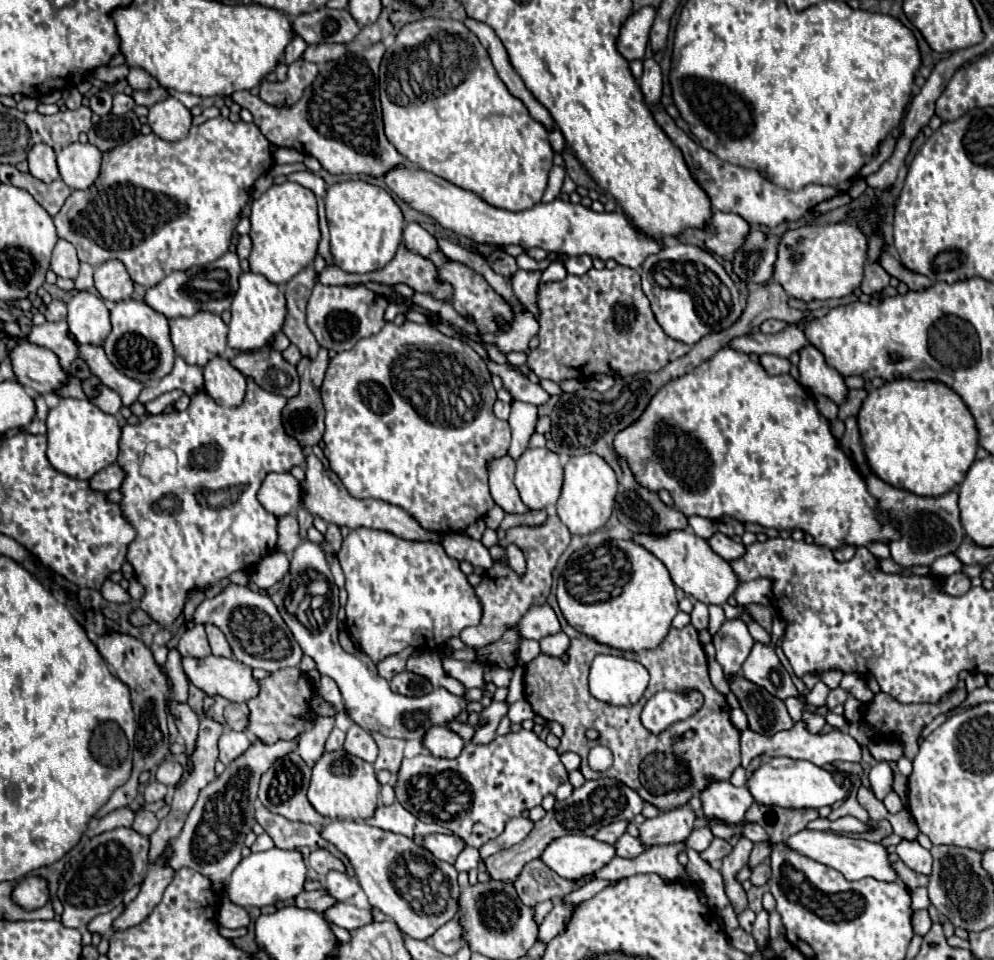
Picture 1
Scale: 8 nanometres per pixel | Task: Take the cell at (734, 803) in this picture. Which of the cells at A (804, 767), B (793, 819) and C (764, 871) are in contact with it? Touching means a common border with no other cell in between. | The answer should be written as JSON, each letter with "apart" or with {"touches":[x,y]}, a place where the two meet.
{"A":{"touches":[750,793]},"B":{"touches":[747,811]},"C":"apart"}

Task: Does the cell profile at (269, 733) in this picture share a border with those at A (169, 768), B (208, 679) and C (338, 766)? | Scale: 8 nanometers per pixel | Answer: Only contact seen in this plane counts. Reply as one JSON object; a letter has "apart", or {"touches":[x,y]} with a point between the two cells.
{"A":"apart","B":{"touches":[256,694]},"C":"apart"}

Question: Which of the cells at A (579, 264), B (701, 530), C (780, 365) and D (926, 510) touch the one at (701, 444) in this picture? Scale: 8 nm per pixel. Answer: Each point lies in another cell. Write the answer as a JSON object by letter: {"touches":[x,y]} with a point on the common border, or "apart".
{"A":"apart","B":{"touches":[703,516]},"C":{"touches":[769,373]},"D":{"touches":[876,514]}}

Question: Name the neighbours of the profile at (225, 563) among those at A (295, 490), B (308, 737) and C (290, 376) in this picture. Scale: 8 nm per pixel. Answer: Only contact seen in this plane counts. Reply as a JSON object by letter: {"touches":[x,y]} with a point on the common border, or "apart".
{"A":{"touches":[259,491]},"B":"apart","C":{"touches":[266,389]}}

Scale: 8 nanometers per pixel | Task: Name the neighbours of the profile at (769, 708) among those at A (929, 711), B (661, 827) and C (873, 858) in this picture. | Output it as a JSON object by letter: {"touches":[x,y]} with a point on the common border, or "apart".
{"A":"apart","B":"apart","C":"apart"}

